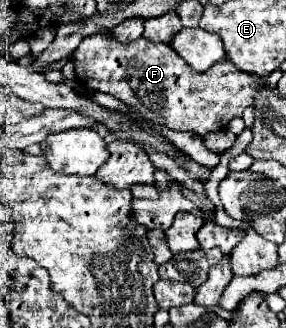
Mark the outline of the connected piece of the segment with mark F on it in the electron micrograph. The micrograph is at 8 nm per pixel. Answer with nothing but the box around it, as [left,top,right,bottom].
[71,29,261,135]

